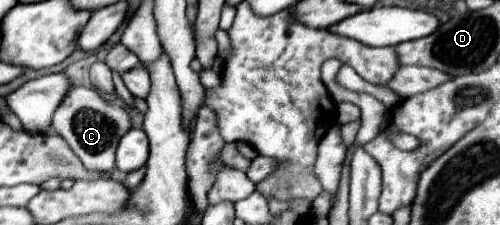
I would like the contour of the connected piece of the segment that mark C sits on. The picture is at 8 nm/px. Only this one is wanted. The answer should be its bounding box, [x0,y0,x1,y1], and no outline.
[53,88,131,174]

